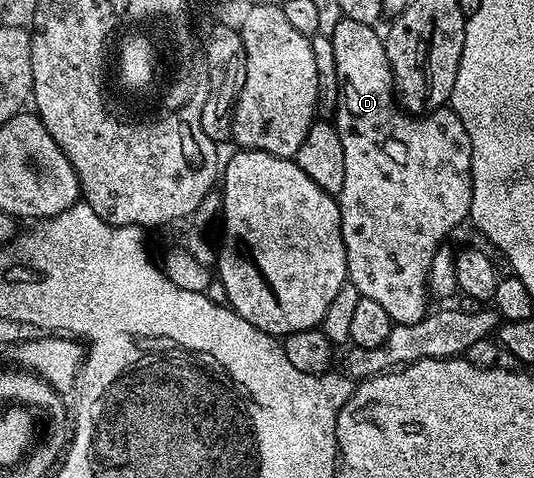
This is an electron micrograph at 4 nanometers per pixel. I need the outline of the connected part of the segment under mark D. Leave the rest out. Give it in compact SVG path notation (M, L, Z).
M338 18L338 23L331 30L333 48L335 49L335 61L337 62L337 80L339 81L339 93L337 94L337 109L335 112L335 126L339 133L339 141L343 141L343 189L339 196L341 209L341 236L347 253L347 269L349 270L348 282L359 289L363 299L370 299L393 318L394 324L418 323L425 318L427 308L425 299L430 298L429 294L429 270L431 269L431 257L435 257L438 247L446 242L445 239L461 222L469 219L471 209L471 197L473 196L473 170L471 169L471 137L463 125L463 121L448 106L439 107L430 111L424 117L414 117L406 113L399 106L395 98L393 85L393 74L391 65L387 61L384 38L377 35L377 27L368 23L351 21L350 19Z

